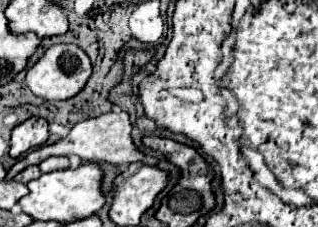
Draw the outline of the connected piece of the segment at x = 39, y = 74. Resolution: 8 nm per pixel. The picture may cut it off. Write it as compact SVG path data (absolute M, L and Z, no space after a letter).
M59 43L59 45L51 45L39 57L39 61L27 71L25 85L33 91L33 95L47 99L47 101L57 101L57 99L69 99L69 97L77 95L85 87L89 75L91 75L89 57L77 45Z

